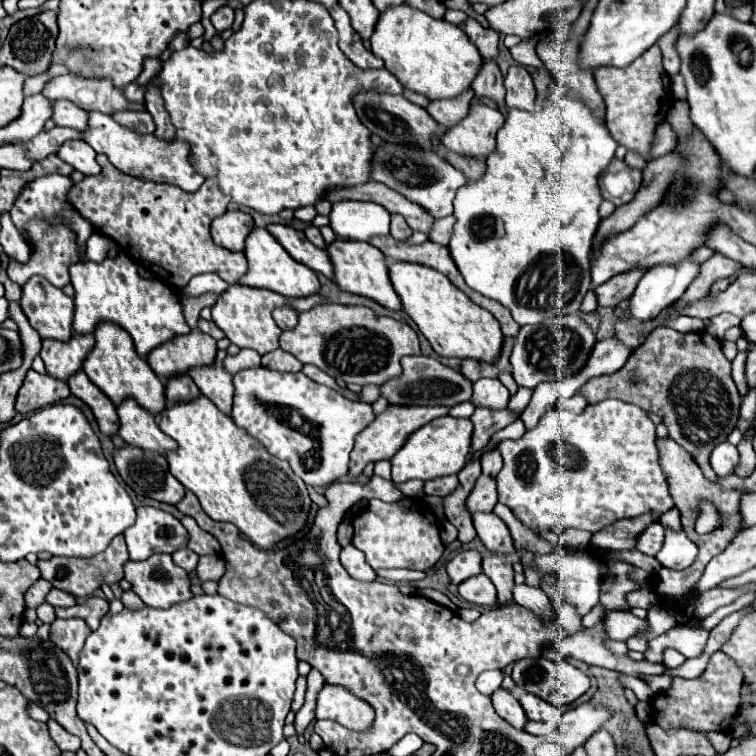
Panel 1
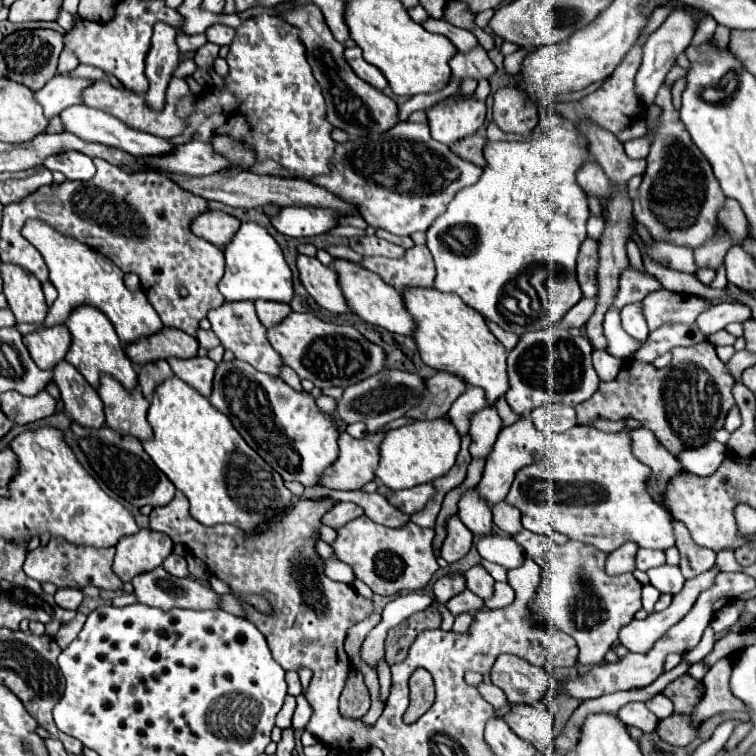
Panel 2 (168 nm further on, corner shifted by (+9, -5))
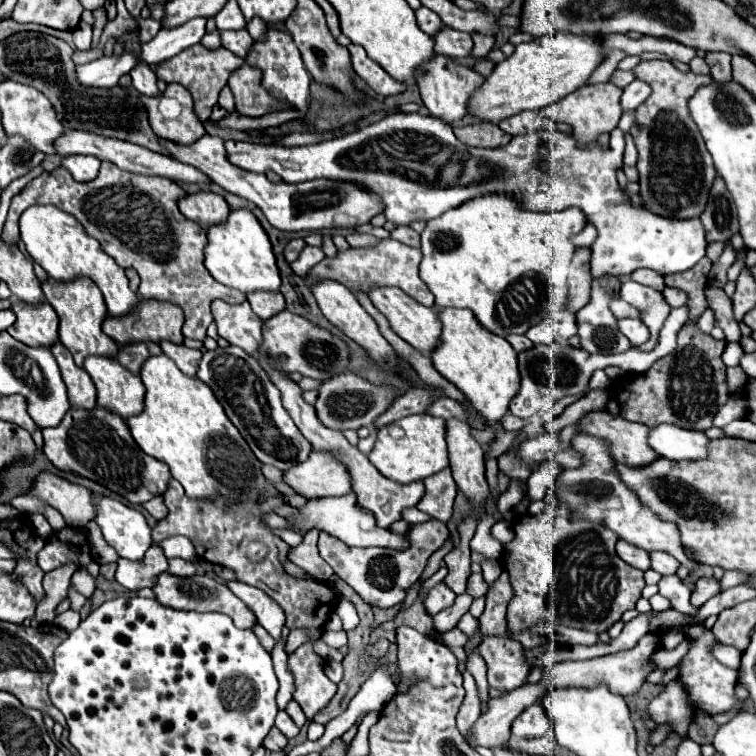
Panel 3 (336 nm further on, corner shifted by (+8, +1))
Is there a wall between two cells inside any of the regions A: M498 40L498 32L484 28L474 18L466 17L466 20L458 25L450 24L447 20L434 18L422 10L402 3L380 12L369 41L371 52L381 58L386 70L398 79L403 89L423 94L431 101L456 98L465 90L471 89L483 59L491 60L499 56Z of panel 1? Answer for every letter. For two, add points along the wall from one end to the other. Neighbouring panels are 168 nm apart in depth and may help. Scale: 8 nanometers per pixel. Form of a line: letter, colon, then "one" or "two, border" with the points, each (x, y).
A: two, border (457, 26), (475, 45), (482, 59)

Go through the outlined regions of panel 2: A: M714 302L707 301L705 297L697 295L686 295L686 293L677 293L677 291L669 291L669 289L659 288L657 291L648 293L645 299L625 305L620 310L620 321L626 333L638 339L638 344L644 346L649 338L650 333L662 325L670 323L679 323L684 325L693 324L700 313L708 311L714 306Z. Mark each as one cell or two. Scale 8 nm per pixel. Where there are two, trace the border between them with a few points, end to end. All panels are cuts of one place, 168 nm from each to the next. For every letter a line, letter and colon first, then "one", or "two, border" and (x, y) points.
A: two, border (642, 300), (641, 309), (647, 328), (651, 332)

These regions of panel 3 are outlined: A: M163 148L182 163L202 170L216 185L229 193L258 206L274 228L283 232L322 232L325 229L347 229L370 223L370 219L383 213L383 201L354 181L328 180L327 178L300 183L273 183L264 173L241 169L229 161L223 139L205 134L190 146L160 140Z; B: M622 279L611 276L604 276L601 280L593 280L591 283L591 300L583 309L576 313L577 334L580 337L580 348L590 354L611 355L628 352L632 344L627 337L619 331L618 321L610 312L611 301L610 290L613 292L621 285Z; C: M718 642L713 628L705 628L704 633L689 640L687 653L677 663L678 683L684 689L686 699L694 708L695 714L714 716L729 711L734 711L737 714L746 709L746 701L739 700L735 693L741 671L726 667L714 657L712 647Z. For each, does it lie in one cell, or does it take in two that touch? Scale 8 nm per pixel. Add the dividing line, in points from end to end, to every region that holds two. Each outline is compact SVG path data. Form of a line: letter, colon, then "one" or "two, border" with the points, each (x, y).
A: one
B: one
C: one

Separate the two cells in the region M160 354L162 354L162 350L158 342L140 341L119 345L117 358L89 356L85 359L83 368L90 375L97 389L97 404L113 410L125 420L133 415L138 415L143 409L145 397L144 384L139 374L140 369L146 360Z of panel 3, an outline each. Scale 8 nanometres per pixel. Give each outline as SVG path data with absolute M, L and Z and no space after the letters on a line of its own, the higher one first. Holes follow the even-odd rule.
M140 341L119 345L117 360L131 373L139 374L142 364L145 364L146 360L160 354L162 354L162 350L158 342Z
M89 356L83 362L83 368L92 378L97 389L96 402L102 407L107 407L118 413L123 419L138 415L144 405L145 388L140 374L134 374L118 363L117 358Z

